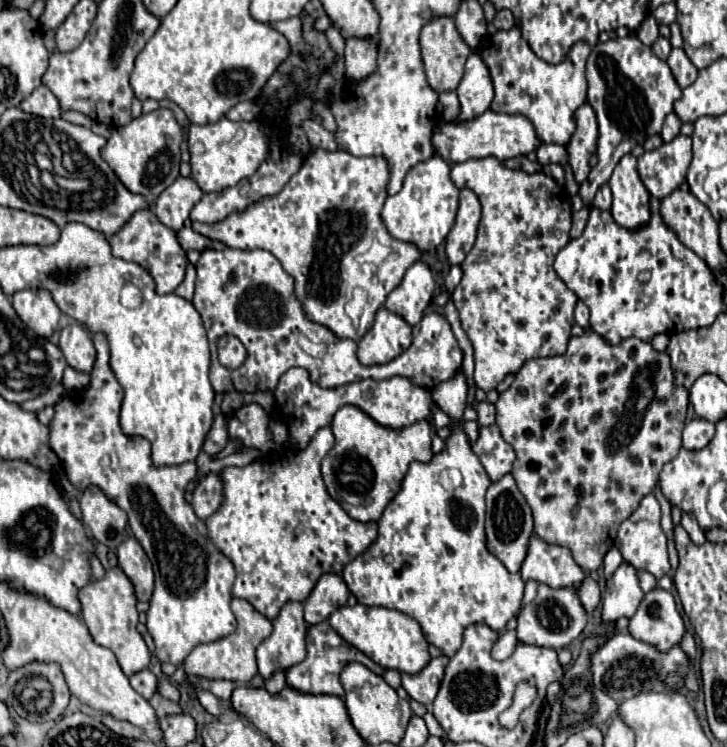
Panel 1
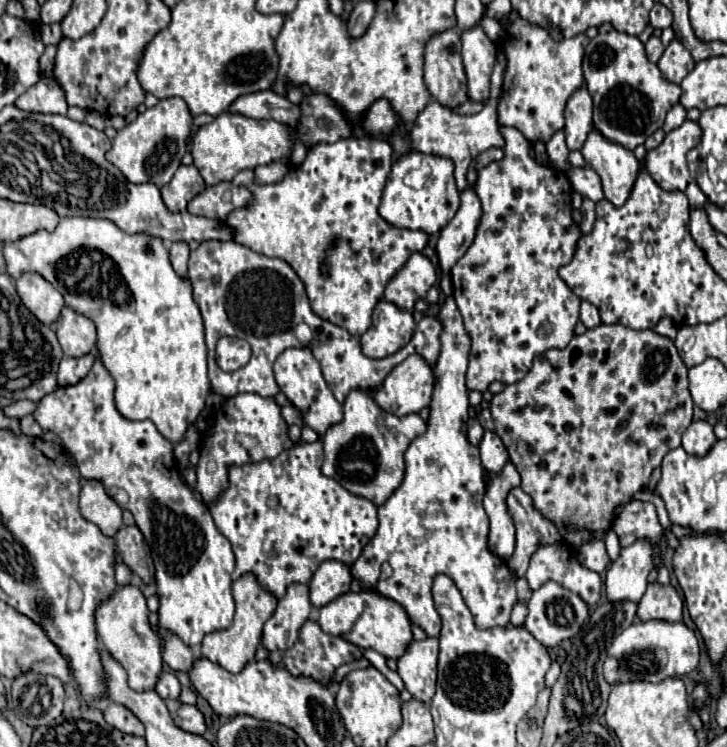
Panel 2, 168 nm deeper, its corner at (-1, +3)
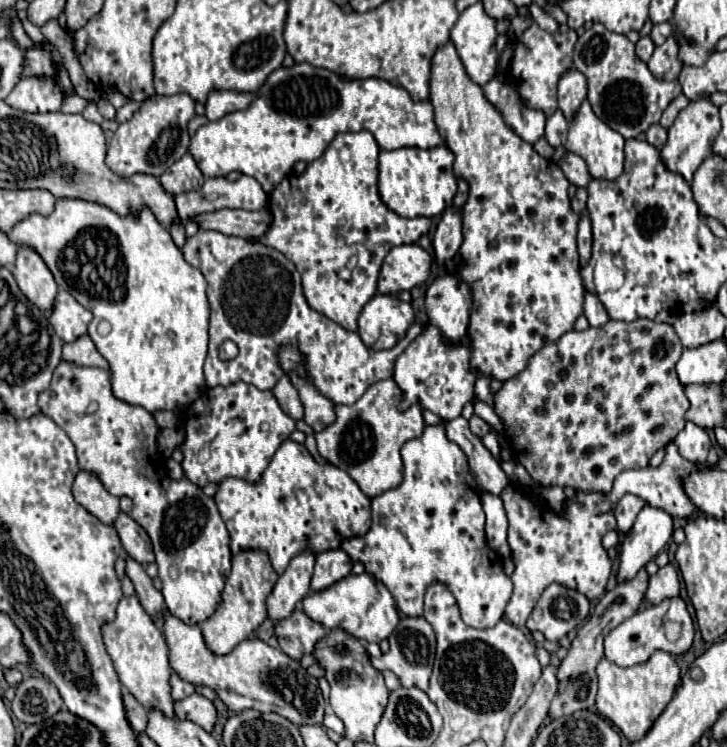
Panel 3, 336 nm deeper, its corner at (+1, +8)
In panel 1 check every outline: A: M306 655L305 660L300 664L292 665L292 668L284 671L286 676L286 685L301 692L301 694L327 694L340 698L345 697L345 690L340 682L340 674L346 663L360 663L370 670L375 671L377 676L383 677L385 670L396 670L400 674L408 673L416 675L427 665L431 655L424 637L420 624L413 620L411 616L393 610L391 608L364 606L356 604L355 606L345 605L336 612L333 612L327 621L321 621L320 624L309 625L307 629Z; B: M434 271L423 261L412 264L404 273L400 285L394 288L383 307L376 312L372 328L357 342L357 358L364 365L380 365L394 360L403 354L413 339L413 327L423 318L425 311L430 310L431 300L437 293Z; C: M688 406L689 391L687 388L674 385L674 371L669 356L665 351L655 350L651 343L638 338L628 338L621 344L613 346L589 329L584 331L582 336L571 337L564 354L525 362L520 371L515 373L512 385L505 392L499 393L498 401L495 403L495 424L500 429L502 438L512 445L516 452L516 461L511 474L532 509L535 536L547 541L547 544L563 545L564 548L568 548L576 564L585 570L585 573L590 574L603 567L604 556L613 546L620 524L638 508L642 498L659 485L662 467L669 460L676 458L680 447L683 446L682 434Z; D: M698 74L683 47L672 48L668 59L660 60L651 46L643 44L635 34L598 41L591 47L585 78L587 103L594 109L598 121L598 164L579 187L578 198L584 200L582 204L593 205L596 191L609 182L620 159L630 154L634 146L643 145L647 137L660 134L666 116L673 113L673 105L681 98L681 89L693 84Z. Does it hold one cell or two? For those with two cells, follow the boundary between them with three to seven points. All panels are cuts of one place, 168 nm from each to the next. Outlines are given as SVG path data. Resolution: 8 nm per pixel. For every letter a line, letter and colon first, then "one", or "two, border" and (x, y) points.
A: two, border (327, 620), (350, 644), (357, 647), (385, 669)
B: two, border (382, 307), (397, 313), (412, 327)
C: one
D: two, border (665, 60), (673, 75), (680, 89)

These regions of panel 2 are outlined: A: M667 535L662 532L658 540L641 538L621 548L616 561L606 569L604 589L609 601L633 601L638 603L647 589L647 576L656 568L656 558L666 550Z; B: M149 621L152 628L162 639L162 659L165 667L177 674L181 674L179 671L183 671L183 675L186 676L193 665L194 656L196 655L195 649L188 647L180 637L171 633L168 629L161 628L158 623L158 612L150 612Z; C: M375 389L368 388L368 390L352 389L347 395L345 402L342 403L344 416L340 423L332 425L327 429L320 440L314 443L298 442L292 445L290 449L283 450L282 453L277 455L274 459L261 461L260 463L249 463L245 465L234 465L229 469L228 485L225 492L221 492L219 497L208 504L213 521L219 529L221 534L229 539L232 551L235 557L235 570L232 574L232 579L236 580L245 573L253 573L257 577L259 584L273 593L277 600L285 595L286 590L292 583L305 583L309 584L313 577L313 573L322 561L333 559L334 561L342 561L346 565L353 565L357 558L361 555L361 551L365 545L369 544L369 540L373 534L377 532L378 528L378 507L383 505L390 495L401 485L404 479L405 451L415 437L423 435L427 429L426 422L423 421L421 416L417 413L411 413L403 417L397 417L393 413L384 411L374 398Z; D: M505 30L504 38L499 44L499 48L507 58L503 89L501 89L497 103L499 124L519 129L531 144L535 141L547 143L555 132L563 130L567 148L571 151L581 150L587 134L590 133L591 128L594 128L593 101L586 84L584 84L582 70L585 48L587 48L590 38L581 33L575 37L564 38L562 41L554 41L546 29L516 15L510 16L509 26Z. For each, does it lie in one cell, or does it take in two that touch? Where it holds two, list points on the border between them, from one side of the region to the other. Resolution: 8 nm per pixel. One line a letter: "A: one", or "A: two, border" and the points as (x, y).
A: one
B: one
C: two, border (320, 440), (323, 453), (321, 471), (337, 480), (351, 492), (368, 498), (377, 507)
D: two, border (584, 84), (566, 100), (563, 110), (564, 120), (562, 129)

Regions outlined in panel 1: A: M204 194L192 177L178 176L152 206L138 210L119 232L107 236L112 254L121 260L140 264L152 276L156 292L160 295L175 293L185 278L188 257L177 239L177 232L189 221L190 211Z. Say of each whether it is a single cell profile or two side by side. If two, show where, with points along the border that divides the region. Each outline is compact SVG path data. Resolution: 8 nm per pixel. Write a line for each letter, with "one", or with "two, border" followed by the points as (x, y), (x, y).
A: two, border (152, 206), (153, 213), (176, 233)

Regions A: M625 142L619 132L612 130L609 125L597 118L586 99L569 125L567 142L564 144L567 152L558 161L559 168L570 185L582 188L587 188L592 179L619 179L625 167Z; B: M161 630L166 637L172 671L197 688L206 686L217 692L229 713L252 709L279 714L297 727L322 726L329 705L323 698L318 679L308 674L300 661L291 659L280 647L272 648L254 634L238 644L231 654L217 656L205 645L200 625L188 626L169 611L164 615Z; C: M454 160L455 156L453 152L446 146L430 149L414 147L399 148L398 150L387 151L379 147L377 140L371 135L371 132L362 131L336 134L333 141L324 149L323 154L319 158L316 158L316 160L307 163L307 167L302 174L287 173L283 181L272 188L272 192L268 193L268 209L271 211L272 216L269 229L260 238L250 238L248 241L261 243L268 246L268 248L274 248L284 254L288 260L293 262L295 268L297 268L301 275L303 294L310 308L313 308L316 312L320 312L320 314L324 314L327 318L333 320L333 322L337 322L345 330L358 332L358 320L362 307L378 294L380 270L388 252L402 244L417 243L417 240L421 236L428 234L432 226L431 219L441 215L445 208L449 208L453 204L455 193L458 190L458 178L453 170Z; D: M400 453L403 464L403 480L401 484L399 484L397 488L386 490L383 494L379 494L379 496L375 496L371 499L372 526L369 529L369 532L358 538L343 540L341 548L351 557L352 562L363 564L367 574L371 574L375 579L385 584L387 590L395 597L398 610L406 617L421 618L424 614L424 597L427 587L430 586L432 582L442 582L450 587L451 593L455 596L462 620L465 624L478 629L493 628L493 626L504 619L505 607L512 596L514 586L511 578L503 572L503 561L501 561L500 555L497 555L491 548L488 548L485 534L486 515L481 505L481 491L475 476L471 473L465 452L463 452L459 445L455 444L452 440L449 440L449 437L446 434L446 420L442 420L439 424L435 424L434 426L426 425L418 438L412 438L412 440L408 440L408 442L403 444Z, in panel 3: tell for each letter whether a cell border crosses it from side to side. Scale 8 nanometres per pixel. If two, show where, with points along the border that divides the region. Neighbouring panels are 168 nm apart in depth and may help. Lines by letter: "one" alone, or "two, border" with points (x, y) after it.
A: two, border (567, 151), (576, 153), (585, 162), (592, 178)
B: one
C: two, border (382, 149), (378, 153), (377, 191), (380, 199), (403, 217), (423, 215), (430, 219)
D: one

